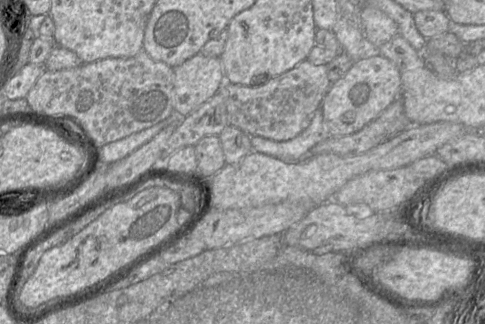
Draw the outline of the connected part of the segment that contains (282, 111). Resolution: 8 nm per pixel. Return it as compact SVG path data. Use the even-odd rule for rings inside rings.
M308 59L262 85L242 86L224 82L228 123L250 137L291 140L309 126L331 84L327 66L315 65Z

